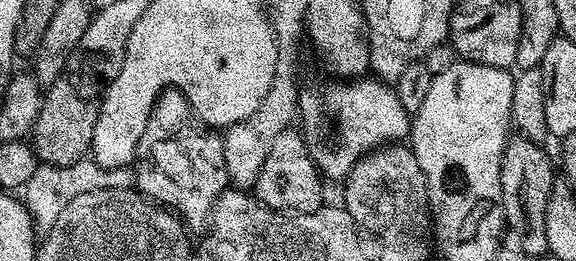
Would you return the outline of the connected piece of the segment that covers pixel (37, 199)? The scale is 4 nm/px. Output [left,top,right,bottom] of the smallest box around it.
[23,158,136,234]

